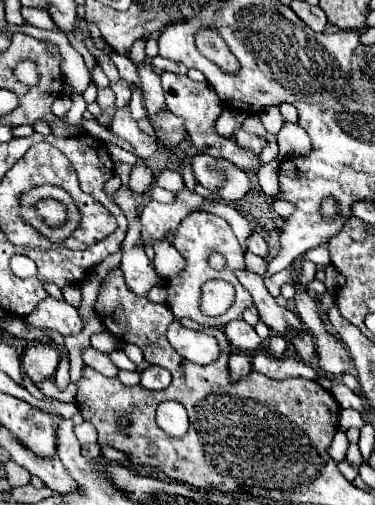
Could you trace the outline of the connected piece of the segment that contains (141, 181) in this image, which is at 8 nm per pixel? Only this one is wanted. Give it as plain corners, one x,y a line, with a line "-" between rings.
134,165
132,171
130,171
130,189
132,191
138,191
138,193
144,193
150,189
152,185
152,179
154,179
154,173
150,167
146,165

